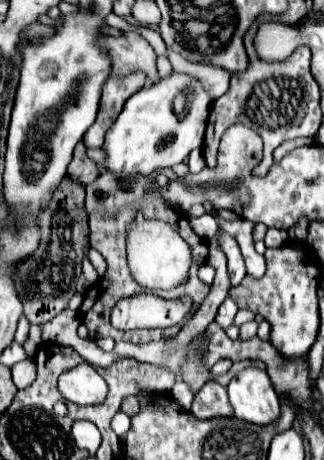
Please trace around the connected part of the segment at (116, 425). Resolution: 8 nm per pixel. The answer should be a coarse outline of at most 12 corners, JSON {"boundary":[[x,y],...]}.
{"boundary":[[119,411],[111,427],[123,436],[131,428],[131,418]]}

